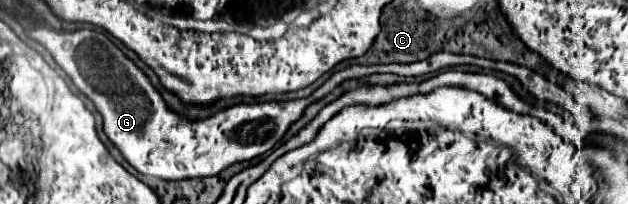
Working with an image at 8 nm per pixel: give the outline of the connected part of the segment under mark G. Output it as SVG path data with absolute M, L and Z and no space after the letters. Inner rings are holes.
M31 19L21 21L27 29L29 37L39 41L47 47L55 59L55 63L73 79L77 89L89 97L97 111L103 115L103 125L107 137L115 143L115 147L123 153L123 157L143 175L155 175L165 181L177 179L191 179L191 177L211 177L221 173L233 163L251 161L267 151L271 151L289 127L303 117L305 109L329 95L337 85L349 79L361 79L373 73L395 73L401 77L419 77L425 73L433 73L445 67L455 65L477 65L487 71L503 71L521 81L521 85L537 99L556 105L569 104L566 92L558 85L548 81L545 77L533 73L531 69L523 69L517 65L503 65L501 61L483 61L477 57L463 57L453 53L435 53L427 61L417 61L411 65L351 65L321 85L311 97L297 99L297 101L269 101L269 103L255 103L255 105L235 105L223 111L217 111L213 117L205 121L187 121L177 113L169 111L163 97L155 91L149 83L147 75L127 59L121 49L117 49L109 37L103 33L95 33L89 29L81 31L55 31L45 23L33 23Z

